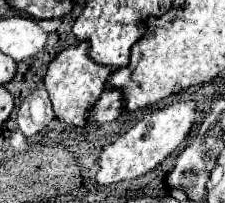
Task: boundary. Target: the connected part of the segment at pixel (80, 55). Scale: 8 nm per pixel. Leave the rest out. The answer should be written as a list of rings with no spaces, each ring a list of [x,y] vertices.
[[[85,41],[61,51],[55,57],[55,61],[49,63],[49,69],[47,69],[47,75],[45,75],[45,89],[49,91],[49,97],[51,97],[53,111],[55,111],[57,119],[65,121],[69,125],[89,127],[89,111],[93,109],[97,99],[105,91],[105,83],[107,83],[107,77],[111,73],[113,73],[111,67],[97,65],[89,57]]]

